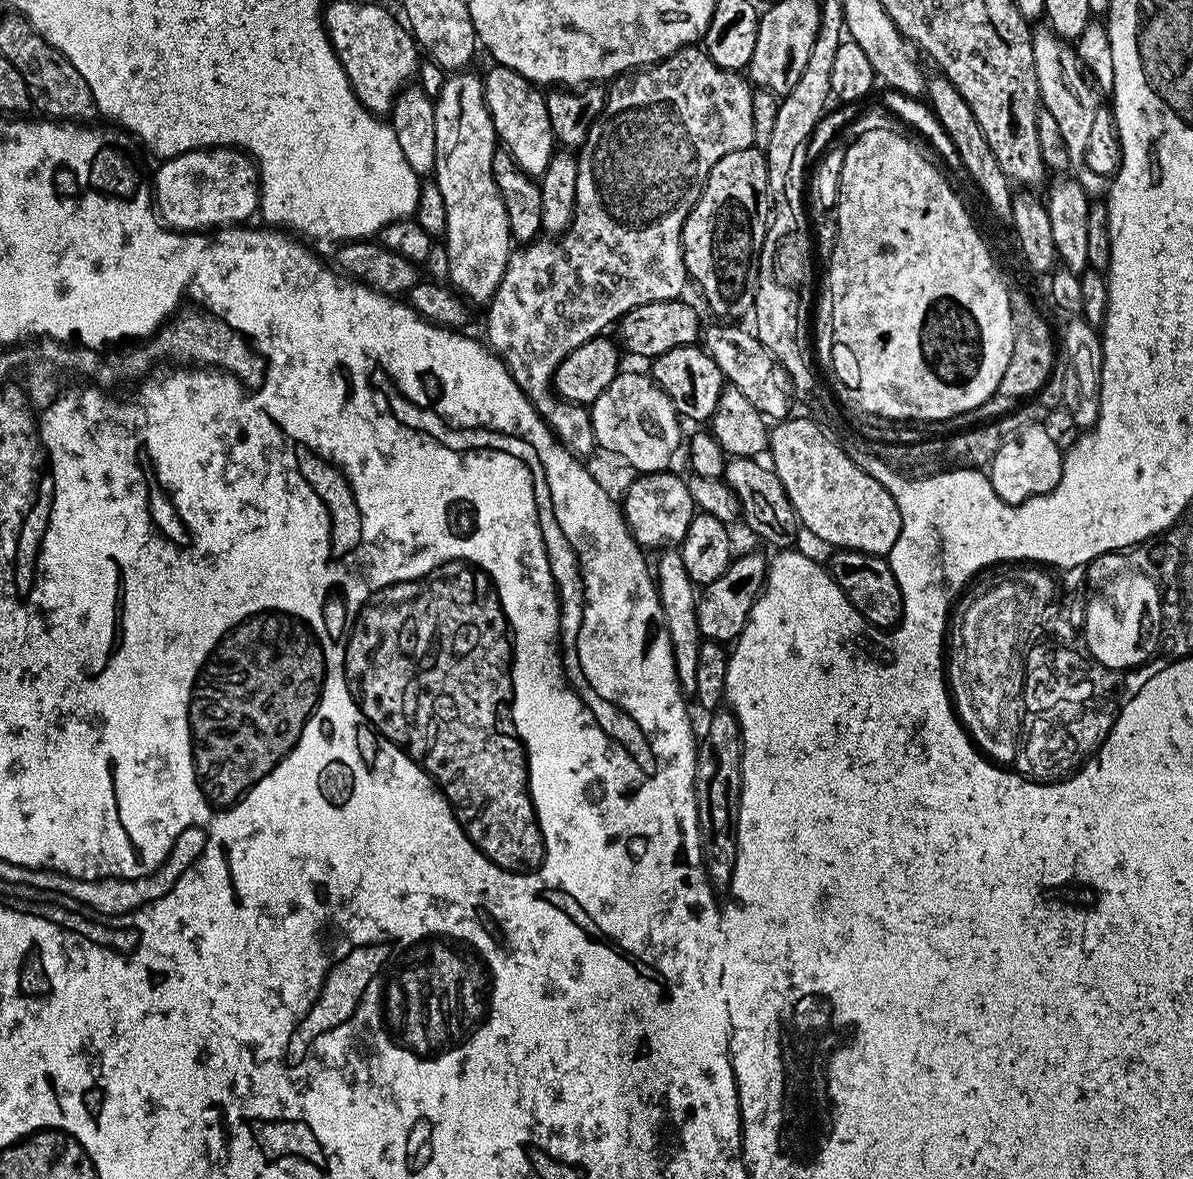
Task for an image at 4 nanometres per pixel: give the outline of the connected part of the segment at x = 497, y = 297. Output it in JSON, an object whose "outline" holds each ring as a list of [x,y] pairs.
{"outline":[[[700,46],[679,48],[673,56],[657,64],[650,64],[642,68],[626,72],[617,76],[607,85],[604,105],[590,130],[586,134],[586,142],[578,150],[578,186],[576,187],[576,209],[572,214],[572,226],[559,238],[537,238],[531,244],[517,247],[508,255],[508,265],[502,274],[502,282],[498,290],[492,295],[487,305],[488,311],[488,340],[487,347],[499,356],[501,362],[508,367],[508,373],[516,379],[518,386],[526,394],[526,398],[536,408],[536,413],[548,423],[548,428],[556,435],[557,440],[572,451],[577,458],[588,458],[597,451],[594,426],[591,424],[589,409],[583,404],[575,404],[569,400],[562,400],[552,387],[552,375],[558,370],[560,363],[578,346],[590,342],[595,336],[605,331],[607,324],[615,325],[620,317],[635,307],[644,303],[662,302],[663,300],[680,300],[684,296],[684,283],[689,283],[690,277],[684,266],[684,251],[680,245],[680,231],[684,219],[698,202],[704,189],[706,178],[710,170],[726,154],[734,150],[753,147],[754,144],[754,110],[752,109],[753,85],[739,71],[730,68],[719,68],[710,59],[707,52]]]}

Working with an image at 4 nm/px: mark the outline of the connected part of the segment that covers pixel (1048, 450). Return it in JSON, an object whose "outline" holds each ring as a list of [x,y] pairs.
{"outline":[[[1043,424],[1026,426],[1017,437],[999,448],[988,465],[988,477],[995,493],[1008,504],[1022,504],[1032,496],[1044,495],[1056,488],[1063,468],[1063,451],[1050,439]]]}

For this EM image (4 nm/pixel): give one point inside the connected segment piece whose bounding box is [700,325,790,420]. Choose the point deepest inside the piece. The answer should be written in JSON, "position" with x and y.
{"position":[746,363]}

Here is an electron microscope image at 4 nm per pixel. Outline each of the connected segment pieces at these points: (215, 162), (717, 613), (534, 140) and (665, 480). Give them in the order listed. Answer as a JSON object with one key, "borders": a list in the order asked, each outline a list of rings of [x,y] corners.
{"borders":[[[[235,146],[199,148],[165,159],[154,180],[154,207],[167,227],[185,234],[248,222],[260,206],[256,161]]],[[[748,552],[745,556],[737,555],[722,574],[722,578],[703,585],[696,601],[698,630],[703,639],[735,641],[746,626],[748,615],[752,613],[752,607],[756,604],[756,597],[760,595],[764,581],[768,578],[769,563],[769,557],[764,557],[760,552]]],[[[492,66],[488,73],[483,73],[482,79],[486,106],[490,110],[490,118],[494,122],[497,141],[502,142],[503,147],[526,175],[533,178],[543,176],[554,151],[554,141],[550,130],[550,114],[546,114],[545,93],[539,87],[534,86],[531,80],[509,68]]],[[[665,470],[637,475],[622,497],[622,511],[637,544],[645,550],[660,550],[665,545],[679,545],[698,509],[687,489],[687,479],[675,476],[672,470]]]]}

